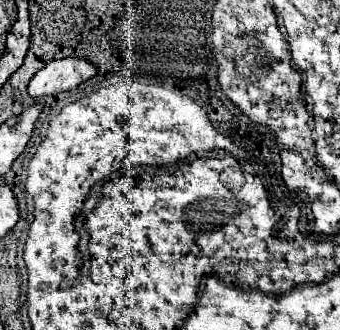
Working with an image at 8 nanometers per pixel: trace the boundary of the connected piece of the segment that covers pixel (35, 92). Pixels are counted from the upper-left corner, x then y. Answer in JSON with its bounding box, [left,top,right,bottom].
[27,58,97,98]

